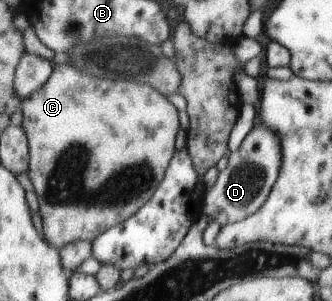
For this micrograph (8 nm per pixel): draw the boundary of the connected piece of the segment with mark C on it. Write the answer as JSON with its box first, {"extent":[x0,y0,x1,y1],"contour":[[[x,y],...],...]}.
{"extent":[21,64,179,250],"contour":[[[69,64],[54,65],[49,80],[32,95],[22,100],[23,121],[21,128],[28,138],[29,160],[28,175],[37,194],[45,240],[58,250],[67,243],[89,241],[92,243],[103,231],[117,223],[125,222],[133,216],[155,194],[163,180],[166,168],[175,151],[175,136],[179,130],[179,115],[175,106],[156,88],[148,84],[127,82],[127,80],[109,80],[95,78],[81,72]]]}

